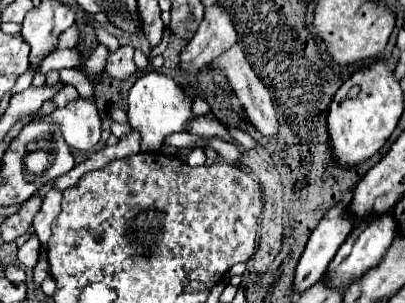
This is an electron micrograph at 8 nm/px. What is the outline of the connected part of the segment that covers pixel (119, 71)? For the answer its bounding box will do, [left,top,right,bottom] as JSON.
[106,45,136,81]

